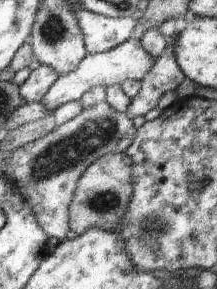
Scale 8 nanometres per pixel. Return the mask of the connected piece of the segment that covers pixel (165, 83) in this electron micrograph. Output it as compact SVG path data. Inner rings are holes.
M170 38L168 50L164 56L156 58L154 66L150 68L150 72L146 72L146 76L142 78L142 88L138 90L138 94L130 100L128 112L126 116L132 120L136 116L144 116L148 110L156 108L158 100L166 94L176 90L176 86L186 78L184 72L178 68L176 60L174 60L174 48L172 48L174 38Z

